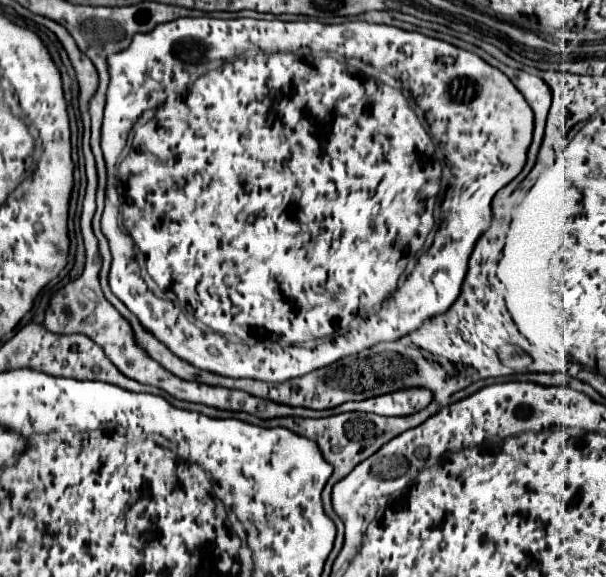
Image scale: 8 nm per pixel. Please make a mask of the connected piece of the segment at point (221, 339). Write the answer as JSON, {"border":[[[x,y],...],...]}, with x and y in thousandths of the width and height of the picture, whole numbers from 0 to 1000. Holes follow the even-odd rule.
{"border":[[[300,29],[300,33],[290,33],[290,36],[277,36],[277,40],[271,40],[271,43],[261,43],[261,47],[254,47],[254,50],[244,54],[244,57],[224,57],[224,61],[218,64],[218,75],[215,75],[205,88],[195,88],[195,92],[188,92],[188,95],[178,95],[178,99],[175,99],[175,109],[178,109],[182,144],[178,144],[178,158],[175,158],[175,185],[172,185],[168,241],[165,241],[165,255],[168,256],[177,293],[177,328],[172,362],[175,362],[175,359],[185,359],[185,376],[195,380],[191,400],[185,400],[185,393],[172,393],[172,400],[168,400],[182,423],[182,435],[185,435],[185,459],[182,459],[182,473],[178,473],[182,504],[185,504],[215,539],[221,539],[221,546],[228,549],[228,556],[234,560],[234,567],[238,567],[241,574],[248,574],[264,594],[271,594],[290,619],[310,626],[314,633],[320,633],[320,636],[330,640],[330,643],[360,646],[360,650],[370,650],[370,653],[389,653],[389,657],[393,657],[393,653],[396,653],[396,657],[399,657],[399,653],[403,653],[403,657],[409,653],[409,657],[422,657],[422,660],[469,664],[469,660],[475,660],[475,657],[498,653],[498,650],[505,650],[505,646],[512,646],[512,643],[521,643],[521,640],[528,640],[528,636],[548,633],[548,629],[554,629],[554,626],[561,626],[561,622],[568,622],[568,619],[574,619],[574,615],[587,615],[587,612],[594,612],[594,608],[601,608],[601,605],[607,605],[607,601],[614,601],[614,598],[620,598],[620,594],[653,591],[653,588],[660,588],[660,584],[667,584],[667,581],[686,574],[703,553],[713,553],[713,549],[729,546],[733,539],[739,539],[739,532],[743,532],[743,529],[752,522],[752,515],[759,511],[759,494],[762,494],[762,484],[766,484],[766,477],[769,477],[772,445],[776,445],[776,438],[779,438],[779,432],[782,432],[782,421],[785,421],[785,414],[809,393],[809,380],[812,380],[809,348],[812,348],[812,341],[818,338],[822,328],[828,328],[832,321],[838,321],[838,317],[861,296],[861,289],[865,289],[865,282],[868,282],[868,262],[871,262],[871,251],[875,251],[875,244],[878,244],[881,196],[878,196],[875,182],[868,179],[865,165],[861,165],[858,158],[851,158],[851,151],[845,147],[845,140],[842,140],[825,120],[805,113],[805,109],[802,109],[799,102],[792,102],[785,92],[776,92],[776,88],[769,88],[769,85],[756,85],[756,81],[749,81],[749,78],[743,78],[743,75],[736,75],[736,71],[726,71],[726,68],[716,68],[716,64],[703,64],[703,61],[696,61],[696,57],[673,57],[673,54],[663,54],[663,50],[653,50],[653,47],[644,47],[644,43],[612,42],[597,36],[535,42],[518,33],[475,38],[460,33],[441,36],[417,31],[361,33],[351,29]],[[498,81],[508,81],[508,88],[512,88],[508,99],[488,95],[488,88],[498,85]],[[574,102],[597,102],[597,106],[604,106],[604,109],[614,109],[624,123],[637,127],[644,137],[653,137],[653,144],[660,144],[660,151],[670,151],[670,154],[686,168],[690,182],[700,189],[700,199],[703,199],[706,217],[713,220],[713,213],[719,213],[719,234],[713,234],[713,231],[706,227],[706,220],[700,220],[700,213],[693,210],[693,203],[690,203],[686,192],[680,189],[680,175],[677,175],[657,151],[647,151],[647,147],[640,147],[640,144],[634,144],[634,140],[624,140],[624,137],[617,137],[617,133],[604,133],[604,130],[594,127]],[[251,185],[257,185],[257,196],[254,196],[254,205],[248,208],[248,211],[233,218],[231,250],[224,255],[218,255],[215,265],[205,272],[203,263],[208,255],[208,234],[211,234],[218,213],[231,203],[234,192],[251,189]],[[716,241],[719,241],[723,248],[729,248],[733,269],[736,269],[736,282],[739,282],[743,293],[746,293],[746,307],[743,307],[743,317],[739,317],[739,331],[736,331],[736,338],[733,338],[733,345],[729,345],[729,383],[726,383],[726,393],[723,393],[723,400],[719,400],[719,411],[716,411],[710,432],[706,432],[700,442],[690,445],[690,452],[686,452],[680,473],[670,480],[670,487],[667,487],[660,497],[653,497],[653,490],[657,490],[660,477],[667,473],[673,452],[686,445],[686,438],[696,432],[696,425],[700,425],[700,418],[703,418],[710,397],[716,393],[716,373],[713,373],[713,366],[716,366],[716,355],[719,355],[719,345],[723,345],[723,331],[726,331],[726,317],[729,317],[729,269],[723,269],[723,255],[719,255],[719,244],[716,244]],[[193,303],[208,310],[205,355],[200,355],[198,345],[201,343],[201,336],[195,315],[196,307],[193,307]],[[200,360],[205,397],[208,397],[208,404],[211,404],[218,414],[198,397]],[[221,425],[224,425],[224,432],[228,432],[231,438],[241,442],[241,452],[238,452],[241,473],[244,473],[244,477],[251,480],[251,487],[271,504],[271,518],[254,515],[254,511],[244,504],[241,490],[234,487],[234,480],[231,480],[231,473],[228,473],[231,463],[228,463],[228,452],[224,452],[224,445],[221,445]]]}

